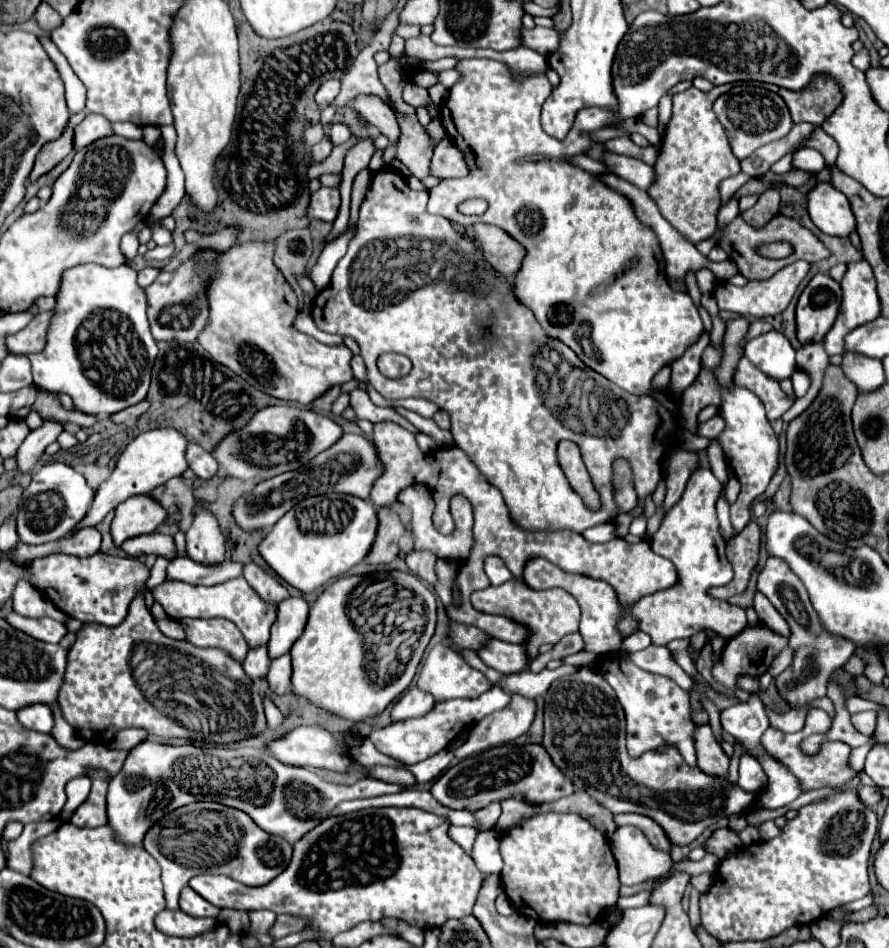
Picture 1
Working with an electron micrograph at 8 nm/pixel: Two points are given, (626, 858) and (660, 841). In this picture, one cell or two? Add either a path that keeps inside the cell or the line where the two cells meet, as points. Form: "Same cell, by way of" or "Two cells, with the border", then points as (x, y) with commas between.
Two cells, with the border (618, 826), (632, 825), (638, 827), (645, 834), (645, 837), (649, 839), (649, 843), (651, 843), (653, 847), (663, 850), (664, 852), (670, 852)

